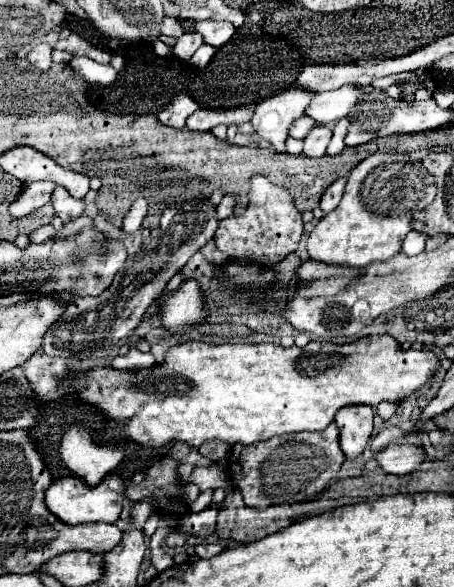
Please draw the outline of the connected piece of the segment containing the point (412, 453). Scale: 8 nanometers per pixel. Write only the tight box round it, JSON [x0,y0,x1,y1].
[377,445,425,475]

